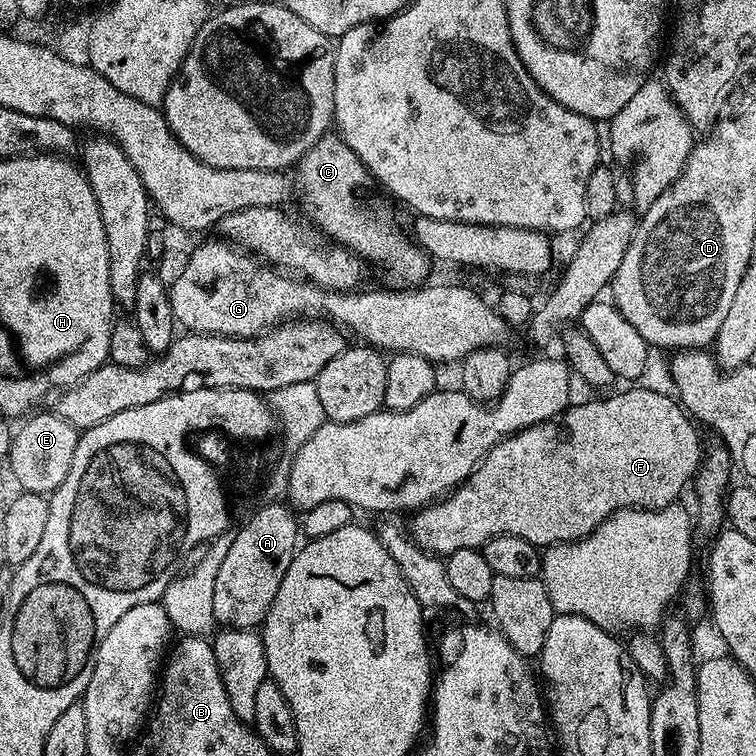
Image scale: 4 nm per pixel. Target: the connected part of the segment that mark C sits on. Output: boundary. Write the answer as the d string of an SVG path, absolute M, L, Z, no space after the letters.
M325 134L295 165L295 172L294 184L301 202L308 208L316 208L315 227L343 248L352 249L369 265L377 264L389 289L411 290L429 279L428 253L396 225L392 208L383 195L364 196L364 187L370 184L368 168L339 135Z

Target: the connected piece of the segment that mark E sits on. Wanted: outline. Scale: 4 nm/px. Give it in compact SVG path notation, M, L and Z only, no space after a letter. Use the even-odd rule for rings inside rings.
M52 410L31 416L23 421L25 424L20 429L17 427L13 431L6 467L12 471L13 478L21 484L19 487L23 491L50 494L62 486L66 474L70 474L70 462L74 462L74 450L80 441L80 432Z

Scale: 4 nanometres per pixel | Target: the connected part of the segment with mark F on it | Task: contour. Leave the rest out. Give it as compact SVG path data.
M640 386L629 387L629 392L613 391L608 394L613 396L605 400L573 403L556 419L538 422L497 442L451 494L411 513L410 535L417 546L447 558L454 550L483 549L490 538L502 534L526 538L526 542L537 546L568 544L588 536L623 508L659 510L677 503L684 487L693 483L700 469L705 445L700 445L700 432L693 417L671 395L636 387Z

